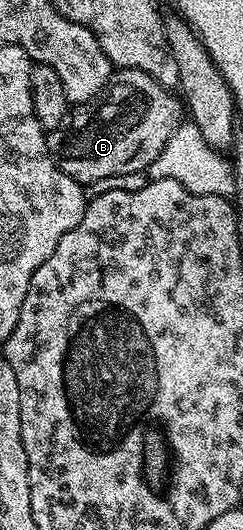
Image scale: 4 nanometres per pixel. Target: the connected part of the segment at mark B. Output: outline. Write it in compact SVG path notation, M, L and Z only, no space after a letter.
M117 69L98 97L93 97L86 105L76 106L65 118L65 122L48 134L49 154L64 173L71 175L71 179L78 181L82 187L87 187L99 179L145 173L159 151L167 147L167 139L171 139L181 124L183 105L170 90L138 69Z

